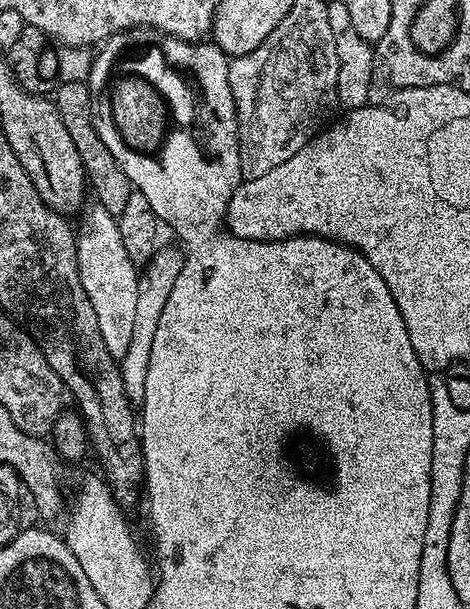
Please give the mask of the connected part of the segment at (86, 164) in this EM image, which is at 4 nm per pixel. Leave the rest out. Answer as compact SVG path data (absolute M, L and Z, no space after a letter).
M81 79L68 83L60 82L53 91L53 102L57 113L61 113L61 121L65 121L65 129L69 129L69 137L73 137L73 145L77 145L77 153L81 153L83 172L87 174L87 182L94 200L105 209L109 209L111 215L117 217L121 213L121 209L125 209L126 203L129 202L129 193L133 188L125 169L121 169L117 157L113 157L113 153L109 153L109 149L106 147L105 141L101 141L97 129L93 129L92 100L90 89Z

